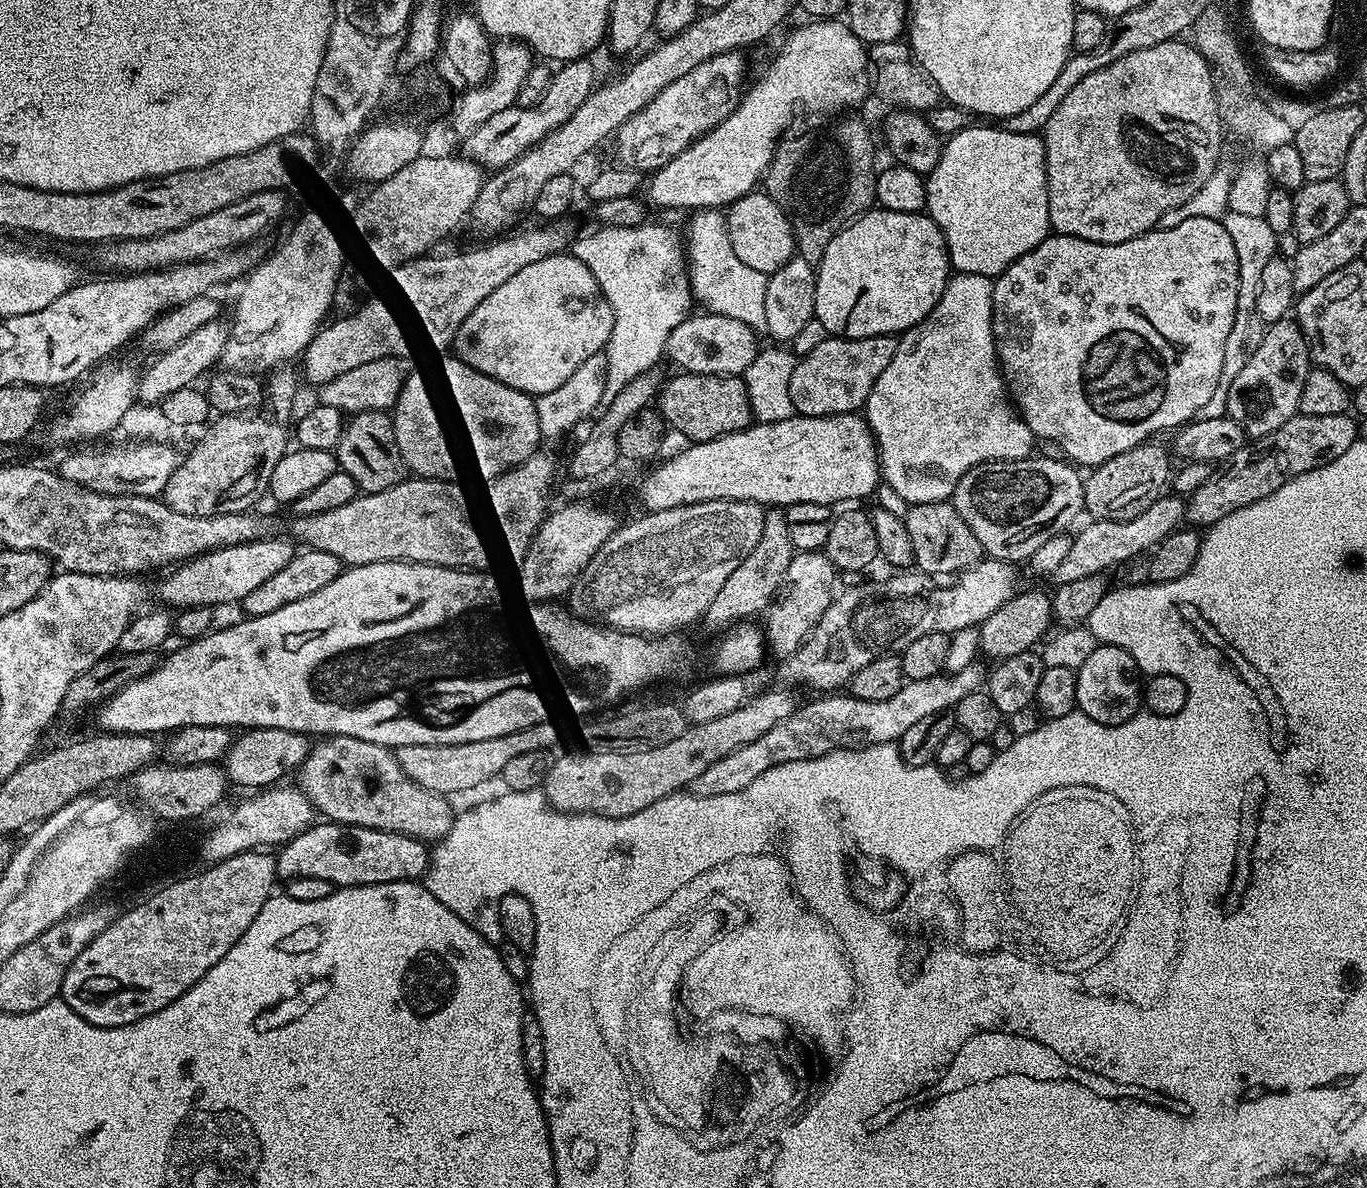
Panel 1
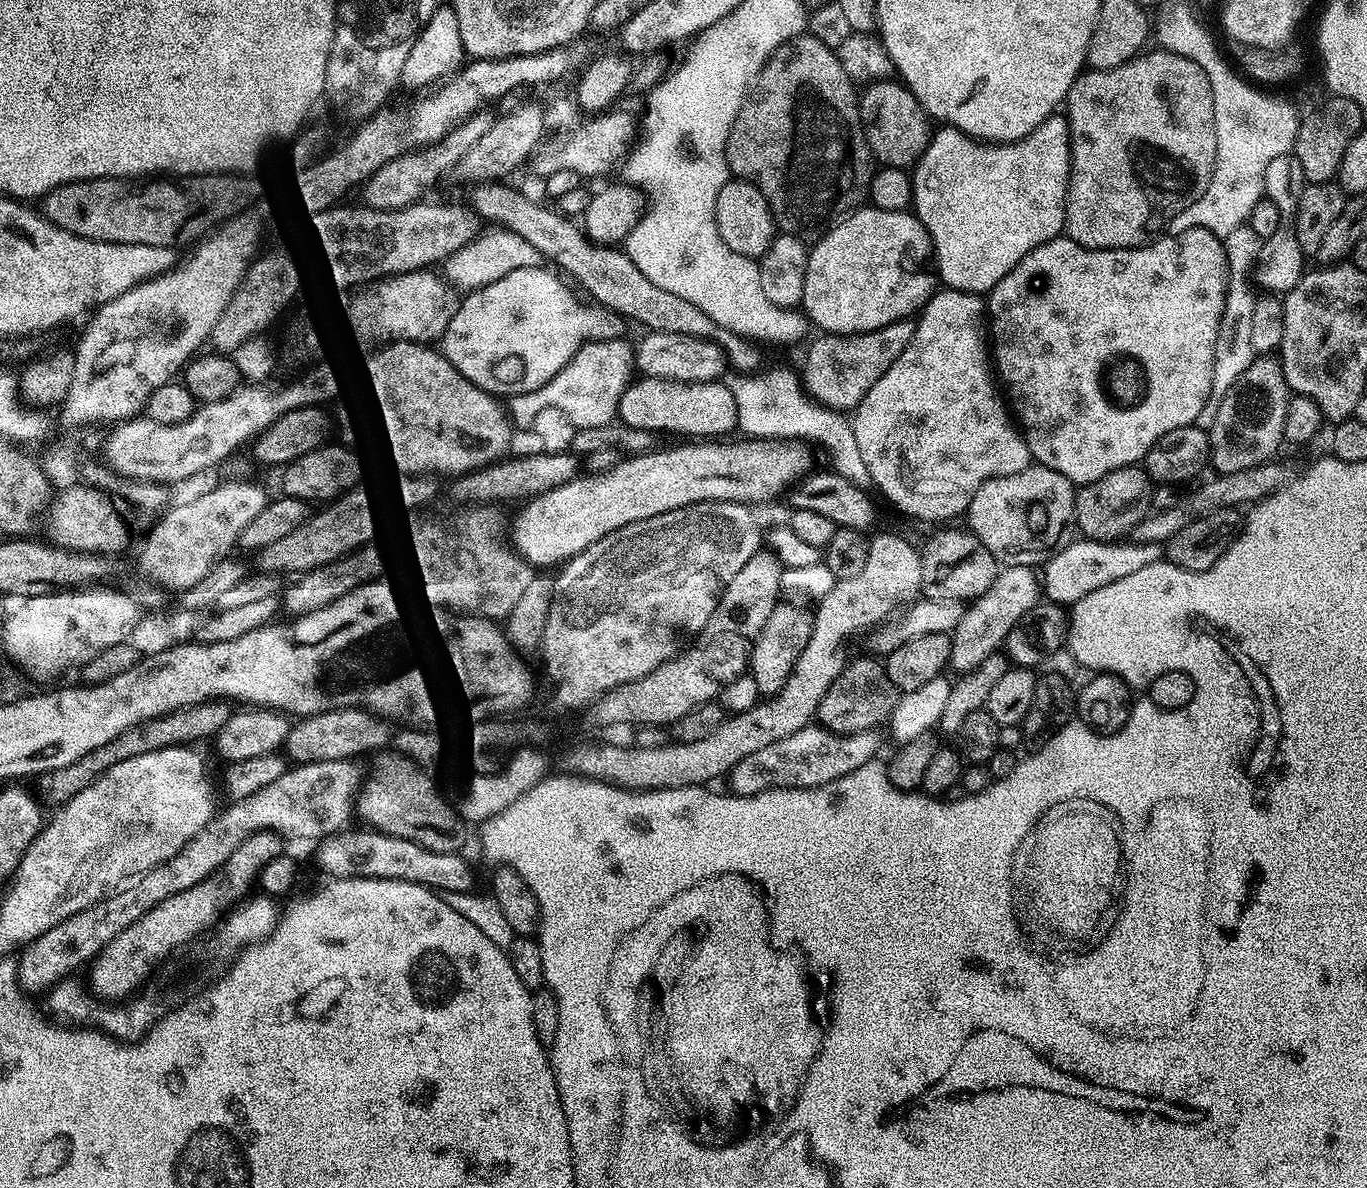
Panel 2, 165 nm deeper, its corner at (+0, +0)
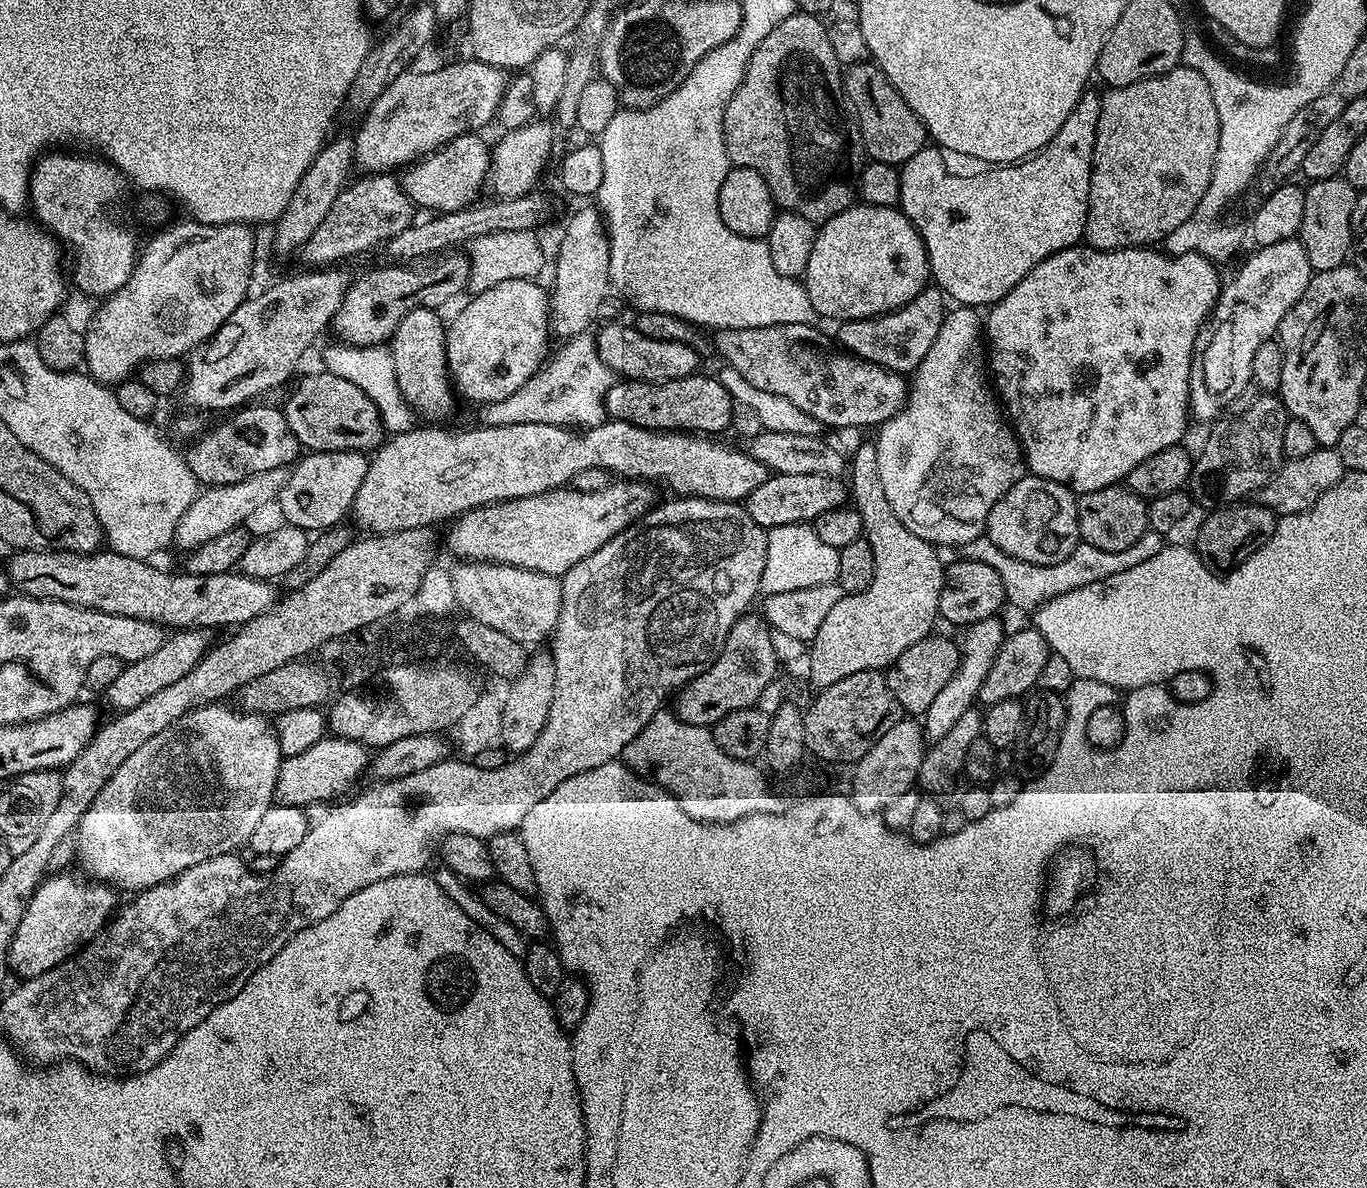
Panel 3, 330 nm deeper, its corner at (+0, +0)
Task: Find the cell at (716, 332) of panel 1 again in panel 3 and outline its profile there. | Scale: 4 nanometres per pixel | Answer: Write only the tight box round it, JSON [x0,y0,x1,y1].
[595,324,700,382]

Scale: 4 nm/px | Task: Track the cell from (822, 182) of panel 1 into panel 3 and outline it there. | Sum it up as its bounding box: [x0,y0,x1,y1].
[724,10,862,222]

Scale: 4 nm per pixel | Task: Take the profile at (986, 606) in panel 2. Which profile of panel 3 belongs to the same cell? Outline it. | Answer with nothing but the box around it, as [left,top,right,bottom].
[922,616,1006,742]

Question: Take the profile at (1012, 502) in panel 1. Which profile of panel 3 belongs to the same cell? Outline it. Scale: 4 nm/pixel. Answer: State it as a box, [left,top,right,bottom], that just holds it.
[986,474,1081,564]

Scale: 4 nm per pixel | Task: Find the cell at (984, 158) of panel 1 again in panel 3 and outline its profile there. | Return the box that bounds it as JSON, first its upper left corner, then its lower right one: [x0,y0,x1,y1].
[898,90,1102,306]

